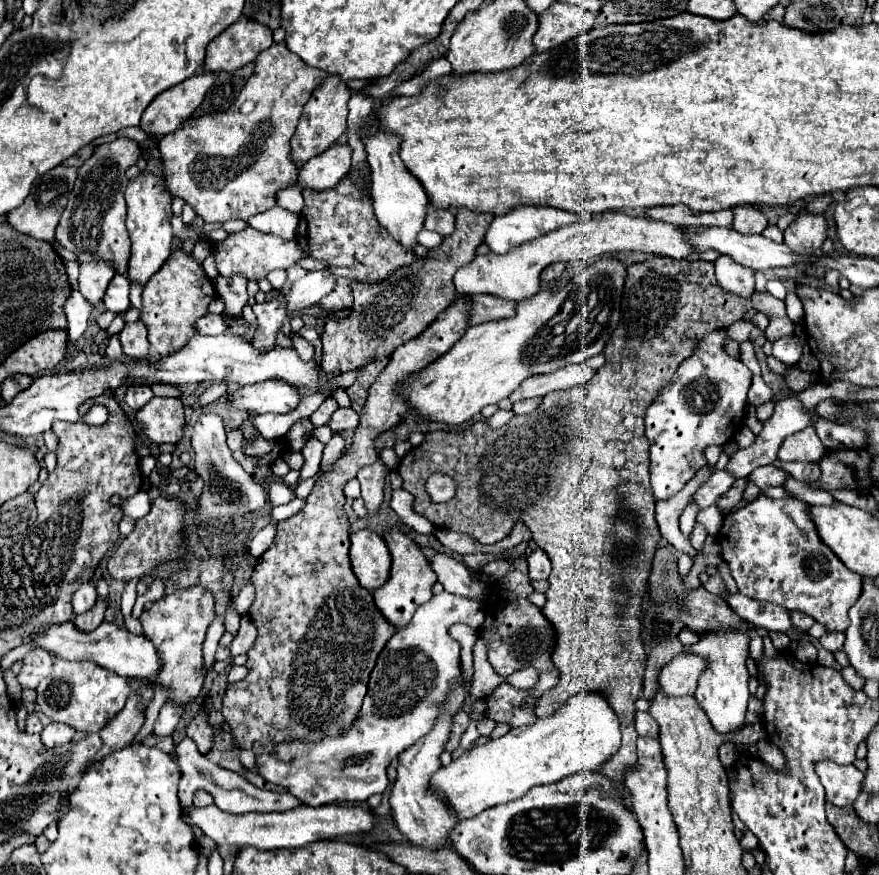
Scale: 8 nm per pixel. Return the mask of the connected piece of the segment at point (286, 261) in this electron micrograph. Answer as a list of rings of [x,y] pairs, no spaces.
[[[246,228],[236,234],[228,234],[222,242],[214,244],[214,256],[216,256],[216,270],[220,276],[244,276],[246,280],[262,280],[268,272],[276,268],[288,268],[294,266],[300,258],[304,258],[304,250],[296,240],[282,240],[272,234],[258,232],[254,228]]]

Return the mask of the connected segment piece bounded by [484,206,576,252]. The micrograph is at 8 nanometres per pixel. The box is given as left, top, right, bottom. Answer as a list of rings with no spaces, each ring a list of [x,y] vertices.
[[[550,206],[514,208],[512,212],[504,216],[496,216],[492,220],[484,242],[492,248],[492,252],[508,252],[526,240],[538,238],[562,226],[568,226],[574,220],[576,220],[576,214],[550,208]]]

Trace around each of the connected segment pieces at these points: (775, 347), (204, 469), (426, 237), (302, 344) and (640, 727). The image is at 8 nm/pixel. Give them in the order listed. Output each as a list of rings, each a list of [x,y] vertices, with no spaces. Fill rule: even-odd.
[[[782,336],[772,344],[772,356],[786,366],[798,364],[802,354],[804,354],[804,348],[798,336]]]
[[[204,412],[198,416],[196,424],[192,424],[190,446],[194,458],[194,472],[204,480],[204,488],[198,498],[198,508],[194,516],[196,526],[204,526],[222,518],[246,518],[254,510],[262,510],[268,504],[264,486],[256,482],[256,478],[248,474],[238,460],[234,460],[232,450],[226,446],[226,432],[218,414]]]
[[[422,230],[420,232],[420,244],[428,250],[434,250],[438,248],[438,242],[442,242],[444,238],[438,234],[438,232],[430,232],[430,230]]]
[[[298,334],[292,336],[292,342],[294,342],[294,348],[296,348],[298,356],[302,356],[302,360],[314,360],[314,348],[312,348],[312,344],[302,340]]]
[[[636,712],[636,730],[640,736],[658,736],[658,722],[648,712]]]

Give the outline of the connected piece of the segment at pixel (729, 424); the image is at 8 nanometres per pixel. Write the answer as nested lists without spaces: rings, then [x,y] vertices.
[[[726,328],[710,330],[694,352],[682,360],[670,384],[662,388],[646,410],[646,436],[650,440],[650,482],[656,500],[666,500],[680,492],[706,464],[704,450],[712,444],[726,444],[742,426],[742,410],[752,372],[728,356],[724,342],[730,340]]]

